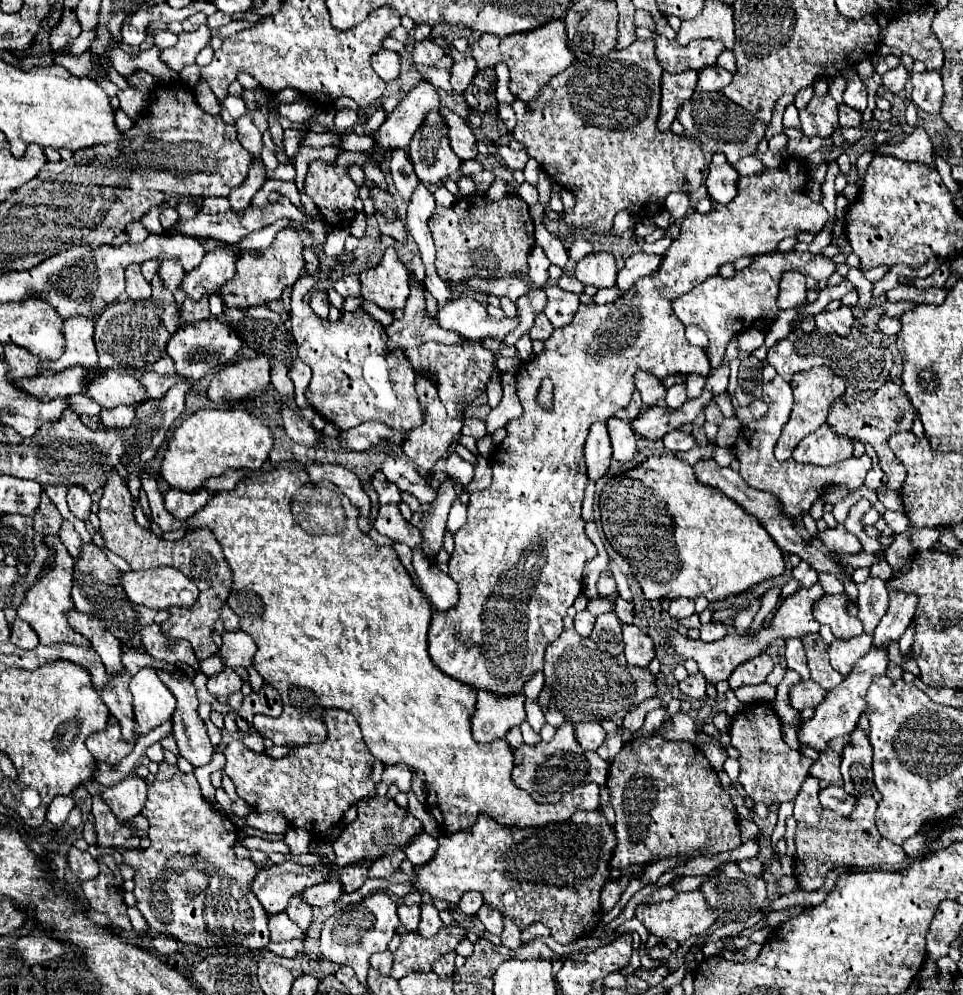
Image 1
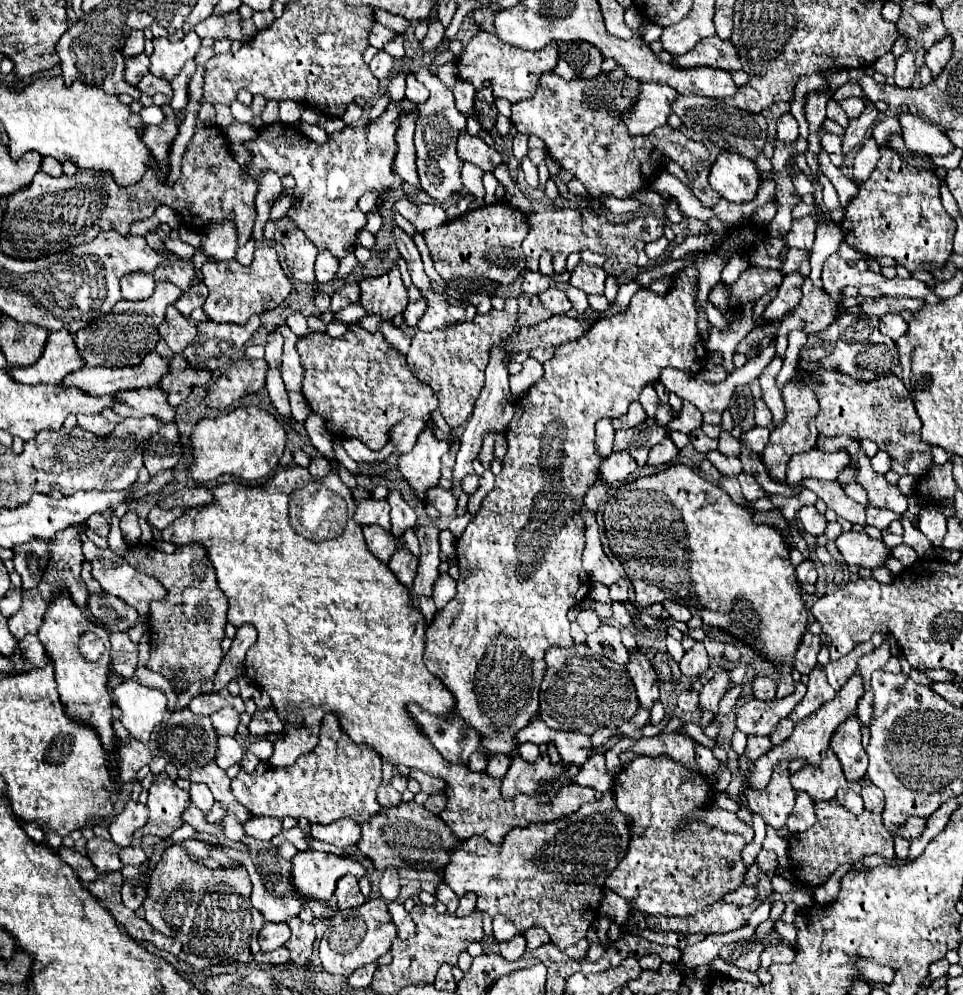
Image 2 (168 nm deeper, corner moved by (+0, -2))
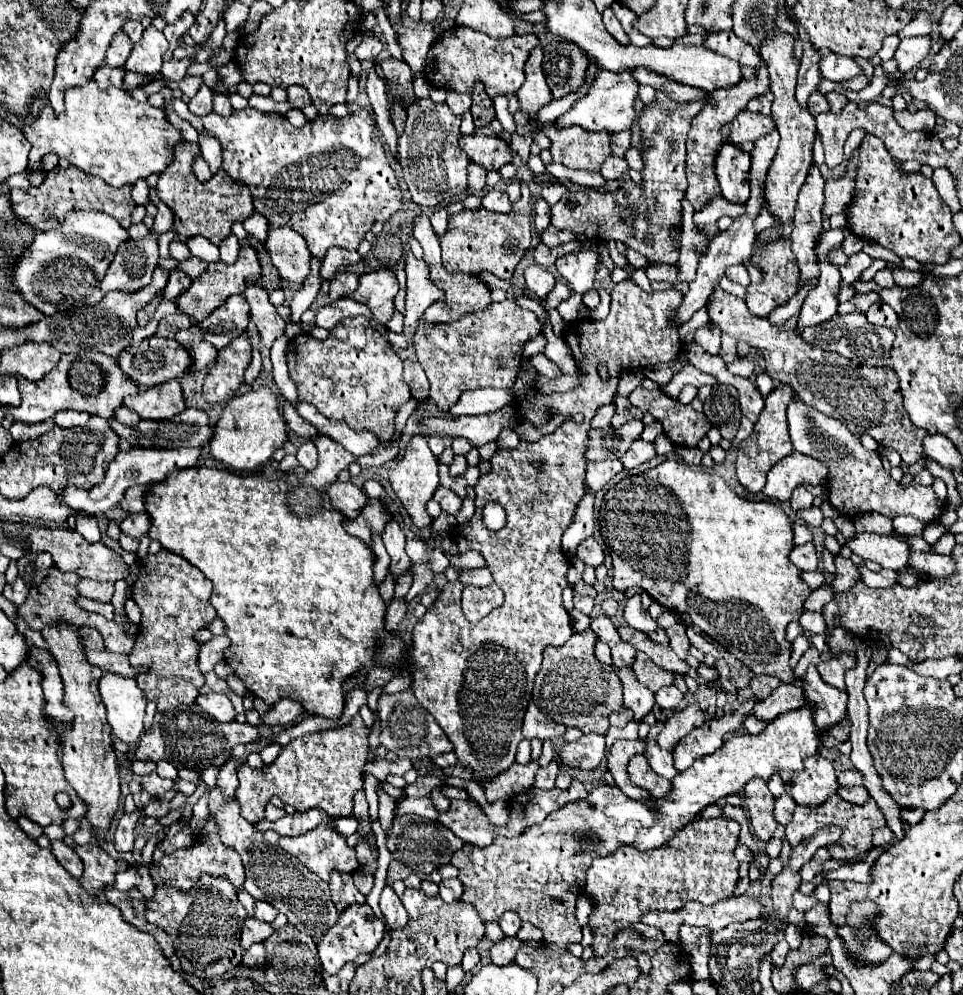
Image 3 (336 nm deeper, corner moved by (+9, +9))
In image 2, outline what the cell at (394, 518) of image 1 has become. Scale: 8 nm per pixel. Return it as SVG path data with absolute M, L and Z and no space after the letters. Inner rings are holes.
M363 500L363 504L357 502L357 512L355 512L355 522L365 526L365 524L377 524L391 532L391 516L387 512L387 500Z

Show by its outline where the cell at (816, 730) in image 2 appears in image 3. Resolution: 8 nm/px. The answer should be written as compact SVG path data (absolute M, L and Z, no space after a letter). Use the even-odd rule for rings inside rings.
M800 707L796 711L776 717L758 735L740 733L740 735L730 737L716 753L694 761L694 767L690 767L686 773L678 773L672 779L670 793L662 799L642 803L642 801L628 799L618 787L598 785L588 793L586 799L572 801L564 805L562 809L550 813L550 817L546 817L540 825L526 829L522 837L514 837L514 839L496 837L490 847L480 849L480 847L464 845L464 849L454 853L450 863L460 869L460 880L464 885L461 900L472 903L484 923L498 921L498 917L504 911L516 911L522 921L530 921L532 925L542 929L544 941L548 945L558 945L566 949L570 943L580 943L582 939L582 929L574 917L576 899L582 891L586 871L594 857L612 855L618 847L624 847L624 845L636 847L638 851L658 849L666 845L680 829L692 823L708 805L714 805L718 799L728 797L732 793L740 793L740 789L744 789L744 785L750 779L758 777L758 779L770 781L772 773L782 771L782 769L802 771L804 759L814 755L816 751L818 751L818 735L816 735L816 725L812 721L812 713L806 707Z

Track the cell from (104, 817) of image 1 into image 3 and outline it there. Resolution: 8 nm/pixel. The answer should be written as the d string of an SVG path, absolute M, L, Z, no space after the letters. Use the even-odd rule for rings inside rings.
M96 845L76 847L76 853L84 863L84 875L80 883L86 891L92 891L94 895L100 895L106 887L112 887L116 873L128 867L124 859L112 859L102 847Z

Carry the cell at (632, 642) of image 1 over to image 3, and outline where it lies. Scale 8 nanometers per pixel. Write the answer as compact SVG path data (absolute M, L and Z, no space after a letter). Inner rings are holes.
M620 669L618 675L624 687L624 707L630 709L634 713L634 721L640 723L654 707L654 693L636 681L632 669Z

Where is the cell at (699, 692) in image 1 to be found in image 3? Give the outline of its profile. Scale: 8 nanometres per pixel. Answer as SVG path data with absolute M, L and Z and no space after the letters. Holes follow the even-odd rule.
M670 685L670 687L662 687L654 693L654 699L656 699L656 705L660 709L678 709L680 701L684 699L684 695L678 691L678 687Z

